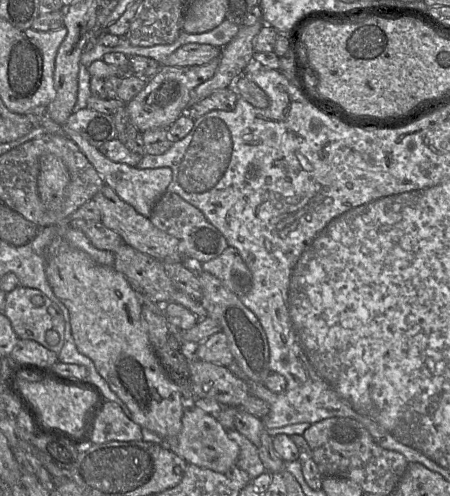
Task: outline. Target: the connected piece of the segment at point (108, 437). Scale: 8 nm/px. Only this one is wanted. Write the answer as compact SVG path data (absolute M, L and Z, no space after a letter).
M107 401L95 421L91 443L139 441L143 437L141 428L137 423L127 418L116 403Z

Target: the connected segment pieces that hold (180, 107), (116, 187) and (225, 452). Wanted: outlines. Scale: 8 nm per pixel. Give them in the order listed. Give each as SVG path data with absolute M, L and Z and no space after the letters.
M219 58L198 66L160 66L159 71L149 80L143 90L126 104L132 123L141 132L168 129L182 114L186 114L191 92L201 83L212 78L219 66Z
M65 125L61 126L64 130L64 135L71 139L81 149L89 162L94 166L95 170L103 178L105 185L112 188L123 201L130 204L139 214L149 218L155 203L166 192L167 187L171 183L171 169L151 168L141 170L124 163L113 162L104 156L98 148L85 140L79 133Z
M196 406L184 410L180 433L164 440L165 446L188 464L223 474L236 465L240 452L239 446L228 437L227 430L218 420Z

